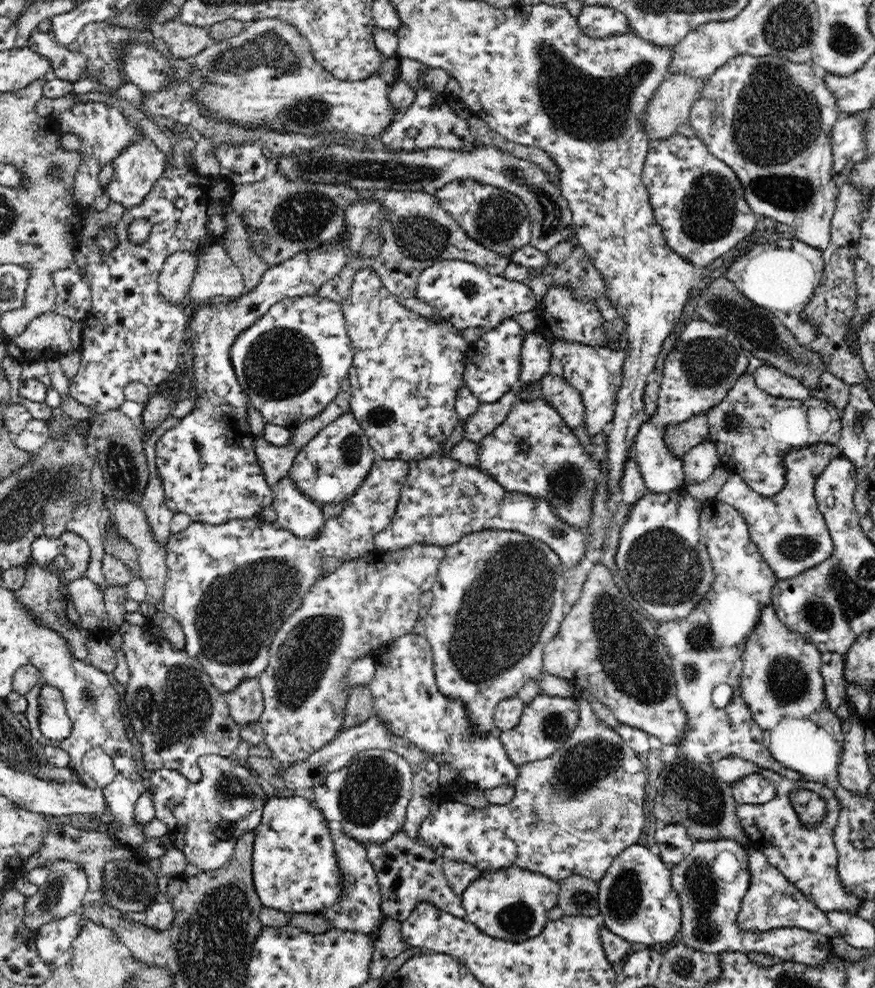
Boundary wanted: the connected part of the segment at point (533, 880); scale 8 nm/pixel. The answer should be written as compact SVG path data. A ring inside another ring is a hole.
M516 866L490 874L480 873L461 894L461 905L466 912L464 920L494 939L522 943L543 932L549 921L546 913L557 906L558 892L558 882Z

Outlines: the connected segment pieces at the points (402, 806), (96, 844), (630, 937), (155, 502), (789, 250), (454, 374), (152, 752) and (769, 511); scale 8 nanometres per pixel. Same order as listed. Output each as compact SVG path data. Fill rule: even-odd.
M370 749L358 752L352 760L340 770L330 773L319 785L313 787L316 806L323 812L326 820L337 820L342 832L362 846L385 843L402 830L406 820L409 800L411 799L413 774L410 765L402 755L394 751Z
M52 823L49 826L48 834L43 840L43 845L38 852L24 863L21 874L25 876L26 872L30 872L32 868L38 868L38 866L45 865L46 861L50 859L72 860L78 861L86 873L88 873L88 884L90 891L104 892L103 885L103 868L106 861L126 861L134 856L134 850L124 845L121 845L118 841L114 842L108 838L108 833L102 829L95 830L91 826L81 828L78 824L56 824Z
M636 843L626 847L611 864L608 872L597 882L599 924L614 932L628 943L644 944L647 948L662 949L678 940L681 930L682 905L671 886L671 869L659 854L652 853L650 847Z
M154 472L150 474L150 480L144 490L140 508L150 523L151 534L154 535L154 543L166 546L169 542L170 520L173 513L167 508L160 477Z
M776 240L736 260L728 268L724 279L734 283L736 288L754 304L775 314L782 324L792 331L800 345L808 345L815 338L815 330L807 322L799 320L799 317L802 310L812 300L822 280L822 270L823 258L821 251L817 248L800 240Z
M372 268L359 269L358 272L354 274L352 281L350 292L339 304L342 307L347 331L353 341L354 347L353 364L349 368L348 374L352 387L352 396L350 397L349 403L351 406L350 410L354 413L354 418L362 425L363 432L366 433L370 447L372 447L376 457L379 459L398 459L408 463L412 460L418 461L422 458L428 458L432 456L434 452L440 454L442 452L442 443L452 436L452 433L459 427L460 420L455 411L455 400L458 390L460 390L462 386L465 386L464 379L462 378L462 370L465 366L466 350L470 343L467 343L466 340L462 338L460 331L455 330L450 323L442 320L442 317L438 316L435 319L426 319L426 317L422 317L412 312L409 308L406 308L405 305L402 305L400 299L394 296L393 293L390 293L384 284L381 284L381 277L378 276L377 272Z
M124 622L119 630L123 644L122 652L128 660L129 679L125 686L124 702L130 716L130 724L136 730L136 738L142 744L142 762L144 768L157 771L160 768L177 769L188 780L197 783L201 779L201 768L198 766L198 757L207 753L217 753L224 757L233 757L240 742L241 728L231 719L226 696L211 682L206 671L196 659L190 658L184 649L179 651L169 646L166 638L150 636L141 626Z
M817 443L807 448L790 450L783 456L786 484L775 496L758 495L758 492L751 491L750 487L741 482L737 475L732 474L715 497L719 503L731 505L745 517L752 542L777 579L794 578L825 562L830 556L834 545L815 500L815 484L830 462L841 456L834 444Z

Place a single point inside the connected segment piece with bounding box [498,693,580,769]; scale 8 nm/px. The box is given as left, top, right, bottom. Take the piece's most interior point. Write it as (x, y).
(546, 723)

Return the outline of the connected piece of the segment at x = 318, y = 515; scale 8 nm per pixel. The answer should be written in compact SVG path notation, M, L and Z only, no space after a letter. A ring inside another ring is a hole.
M284 476L272 486L275 490L277 522L300 539L314 540L325 528L321 508L310 498L300 494L291 477Z

